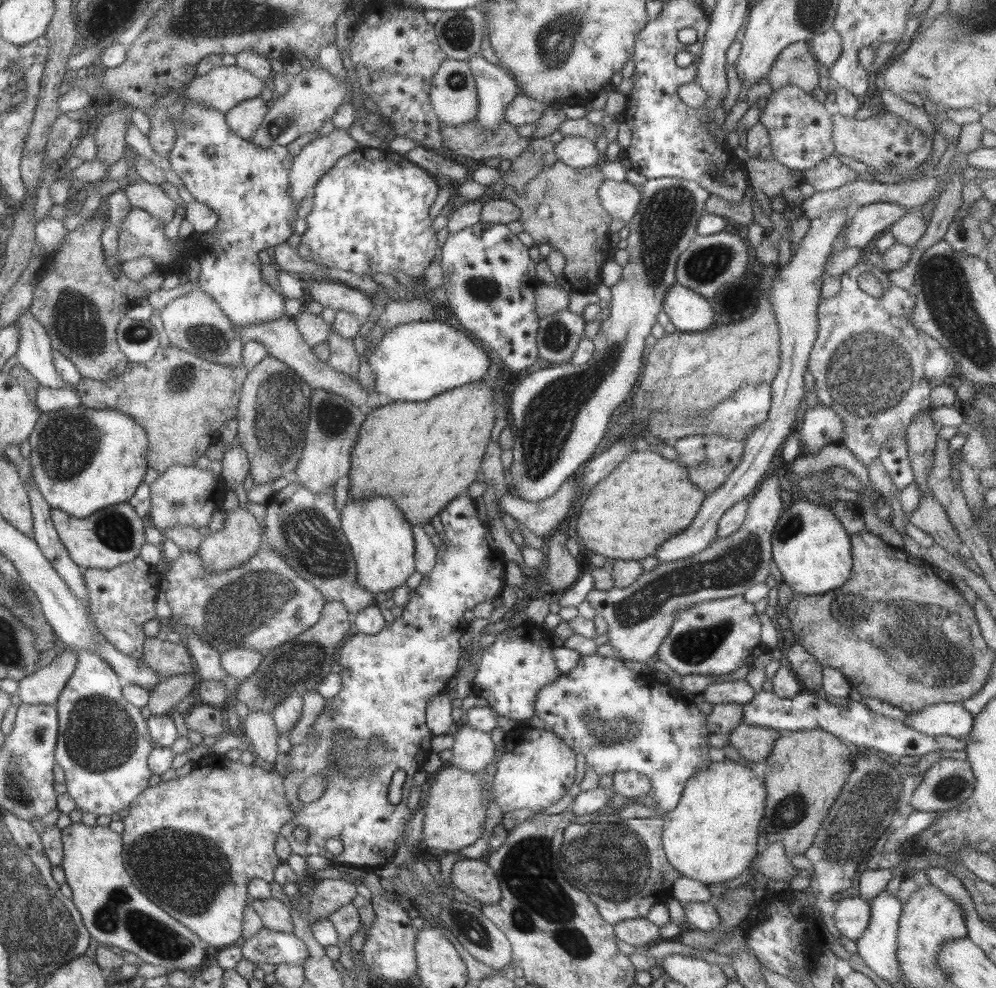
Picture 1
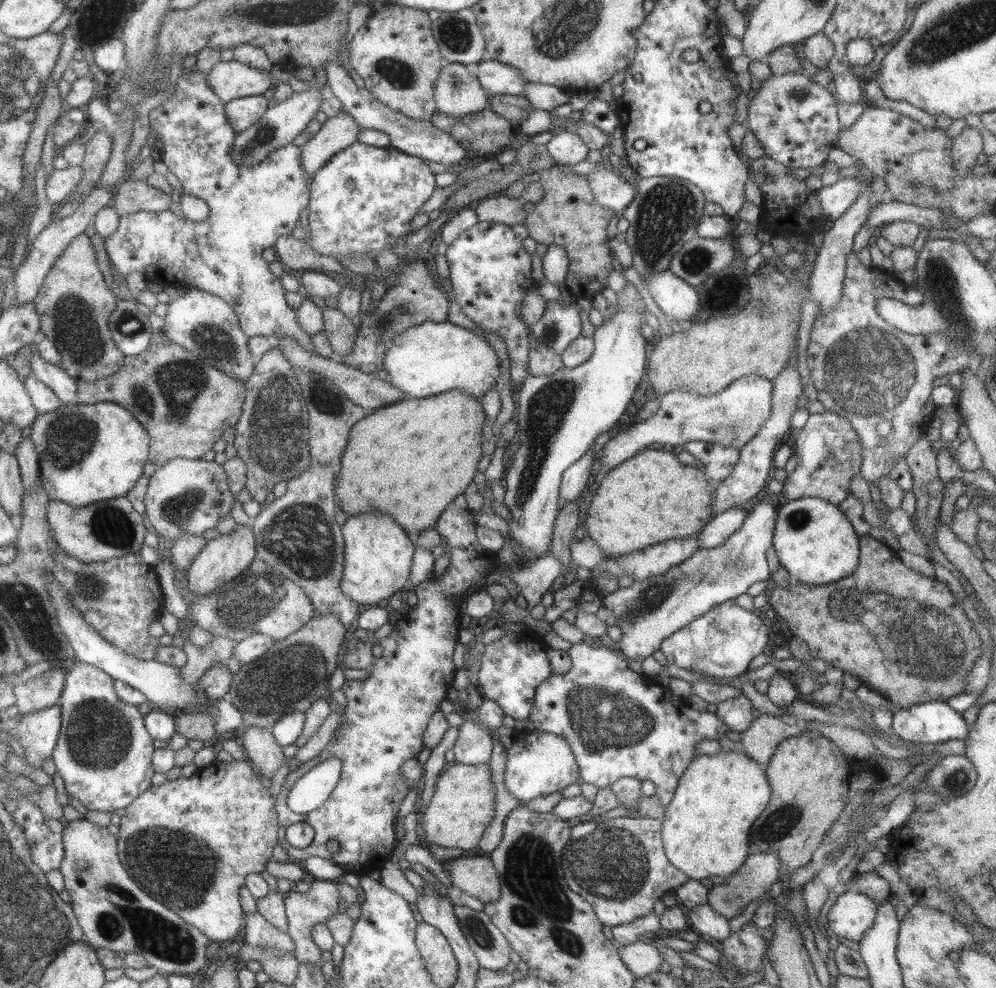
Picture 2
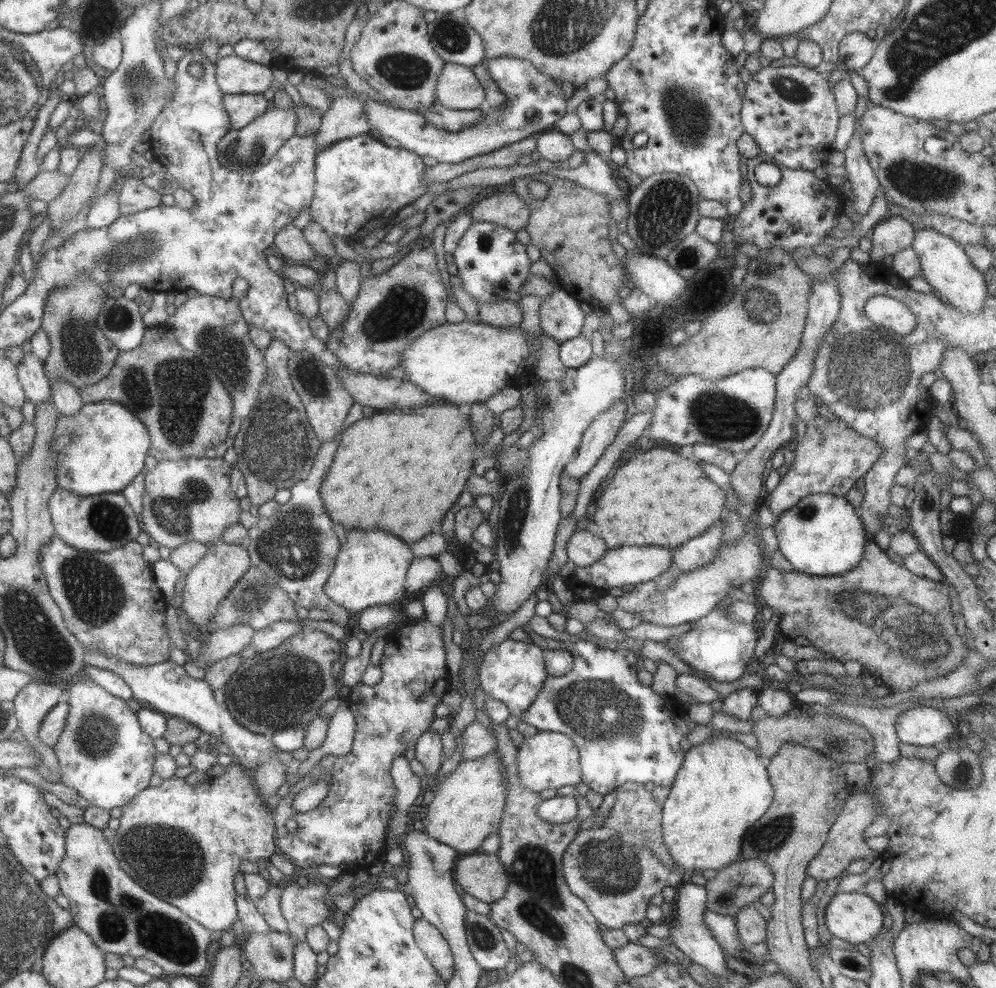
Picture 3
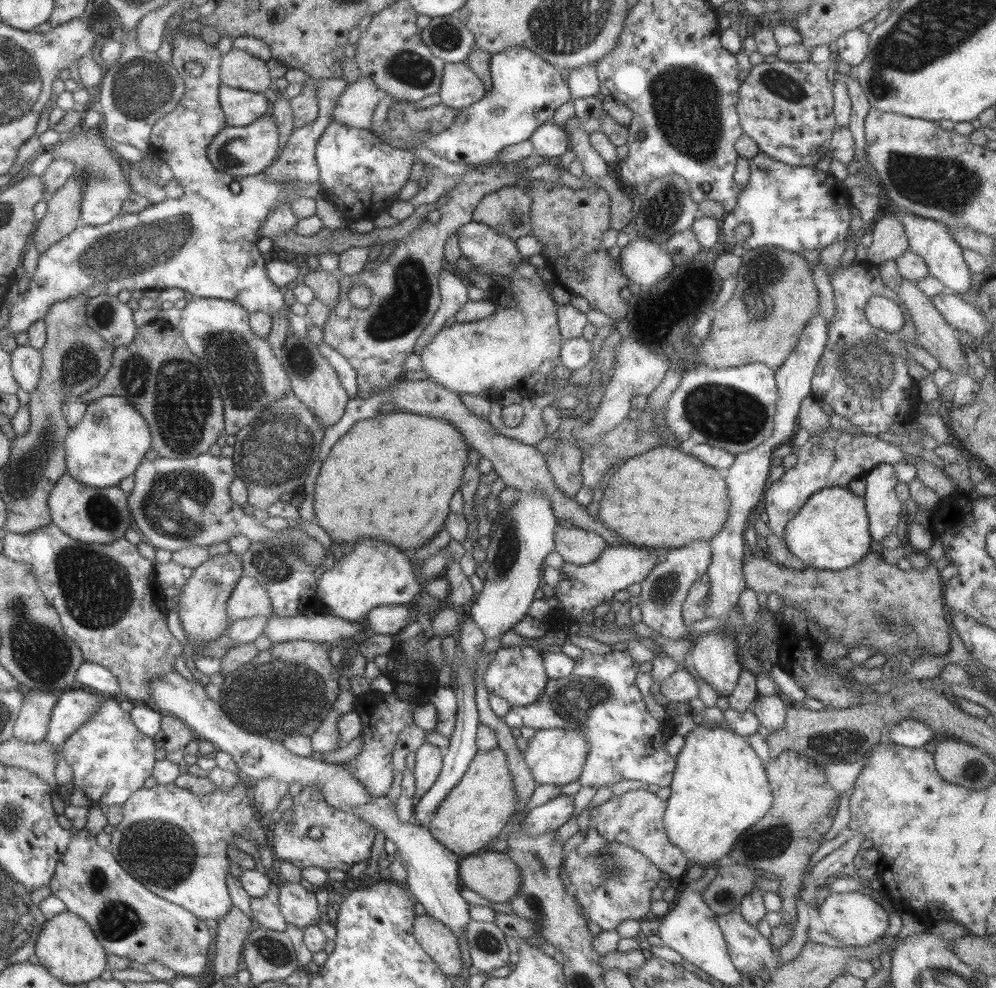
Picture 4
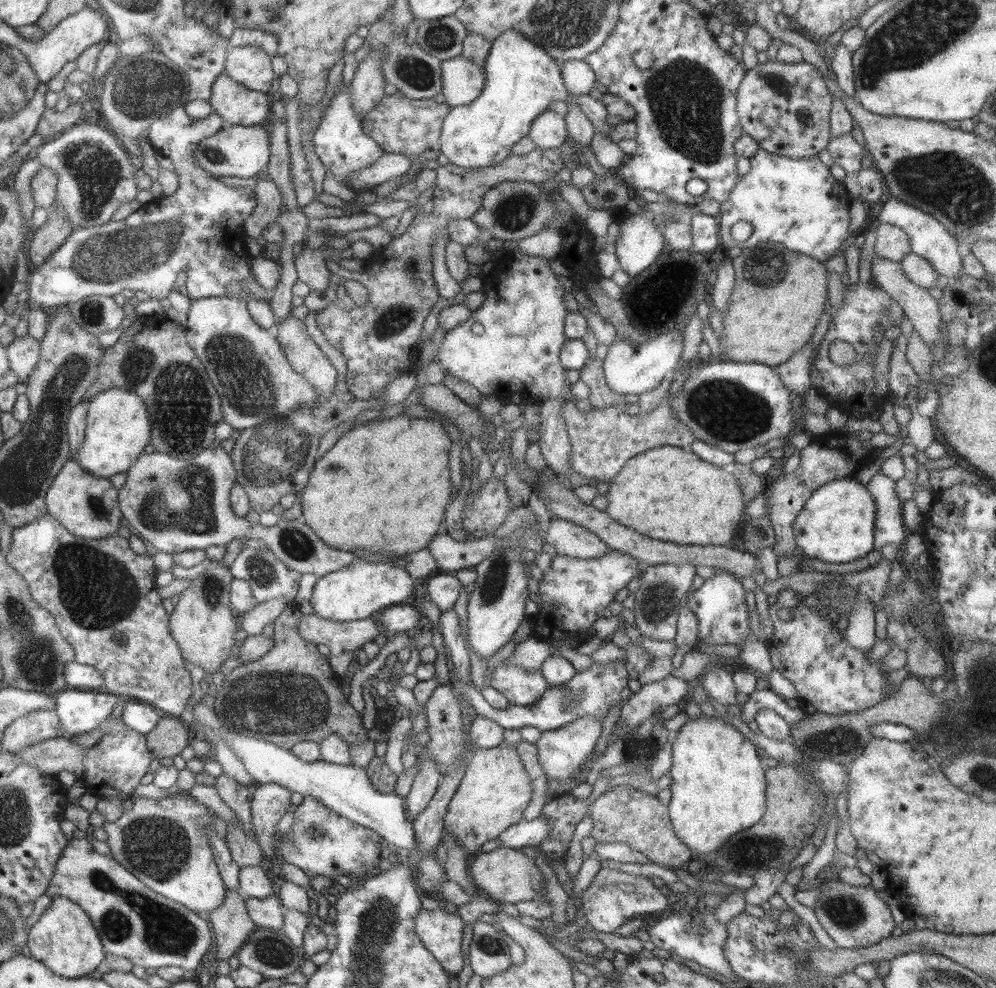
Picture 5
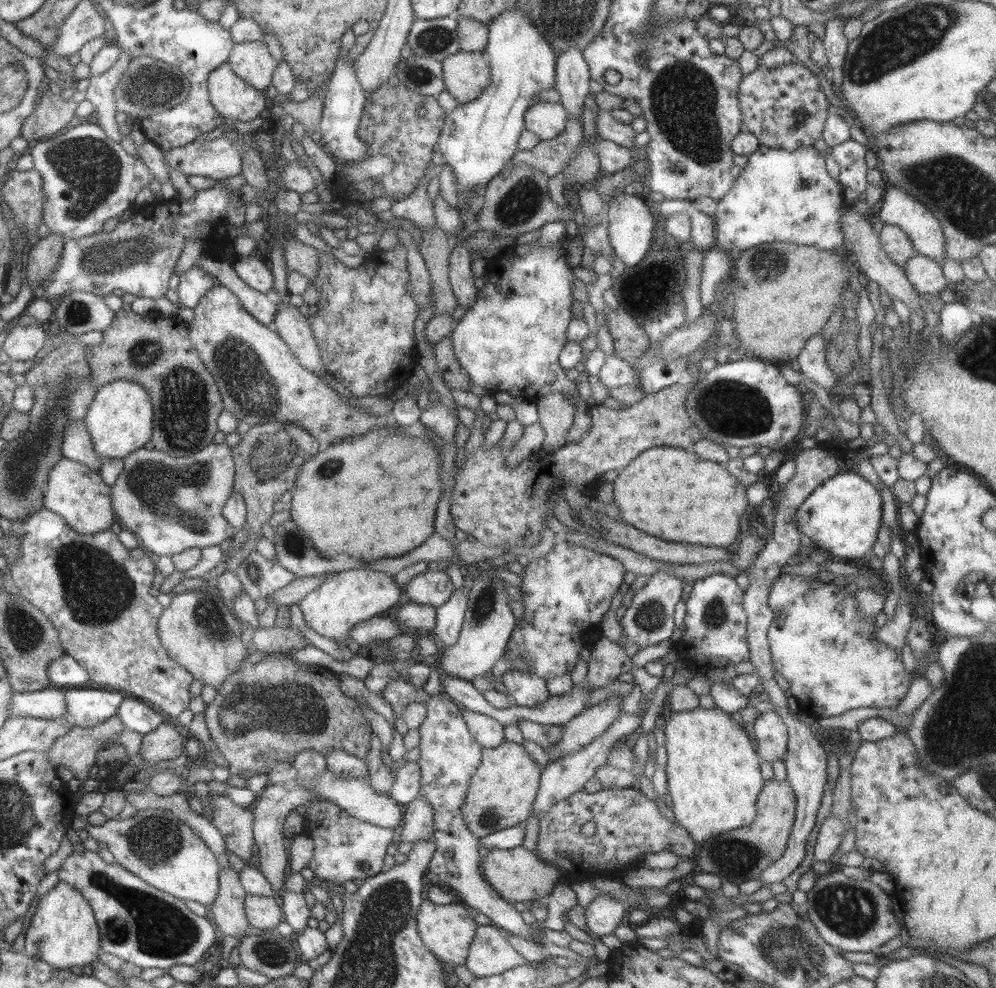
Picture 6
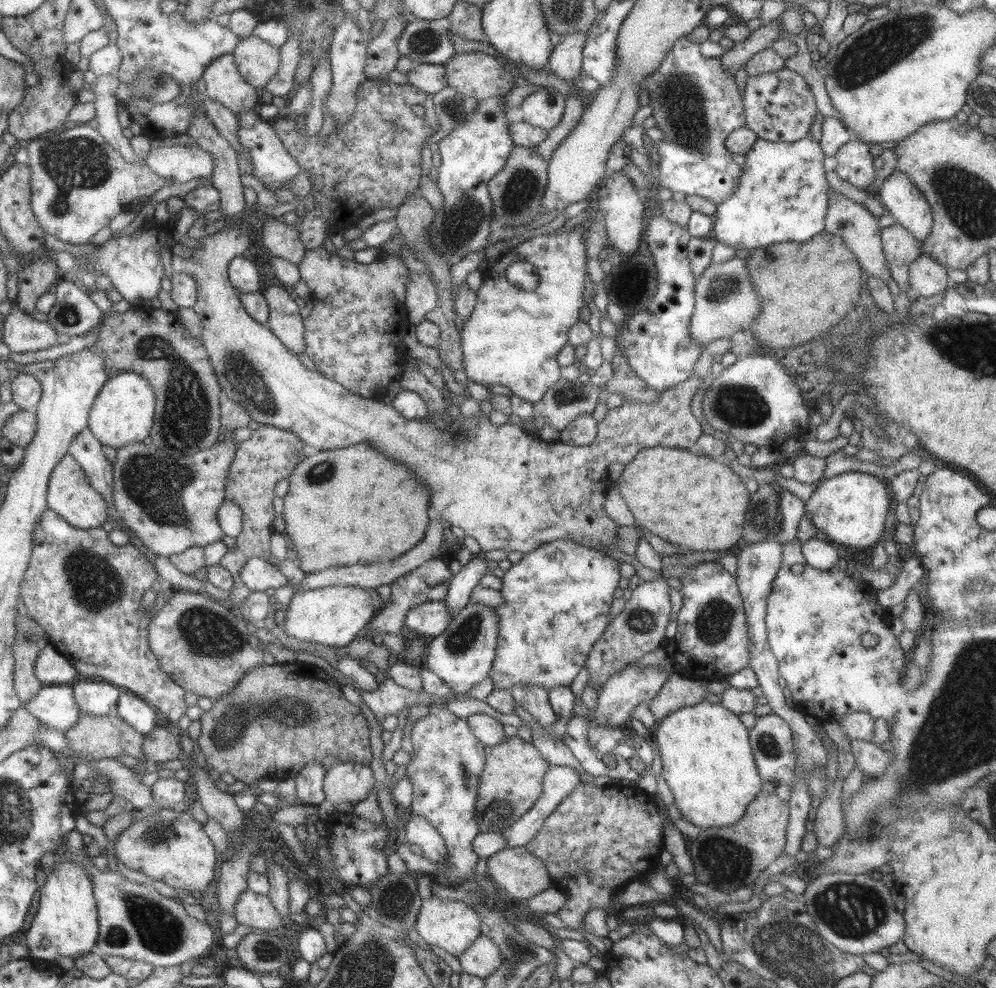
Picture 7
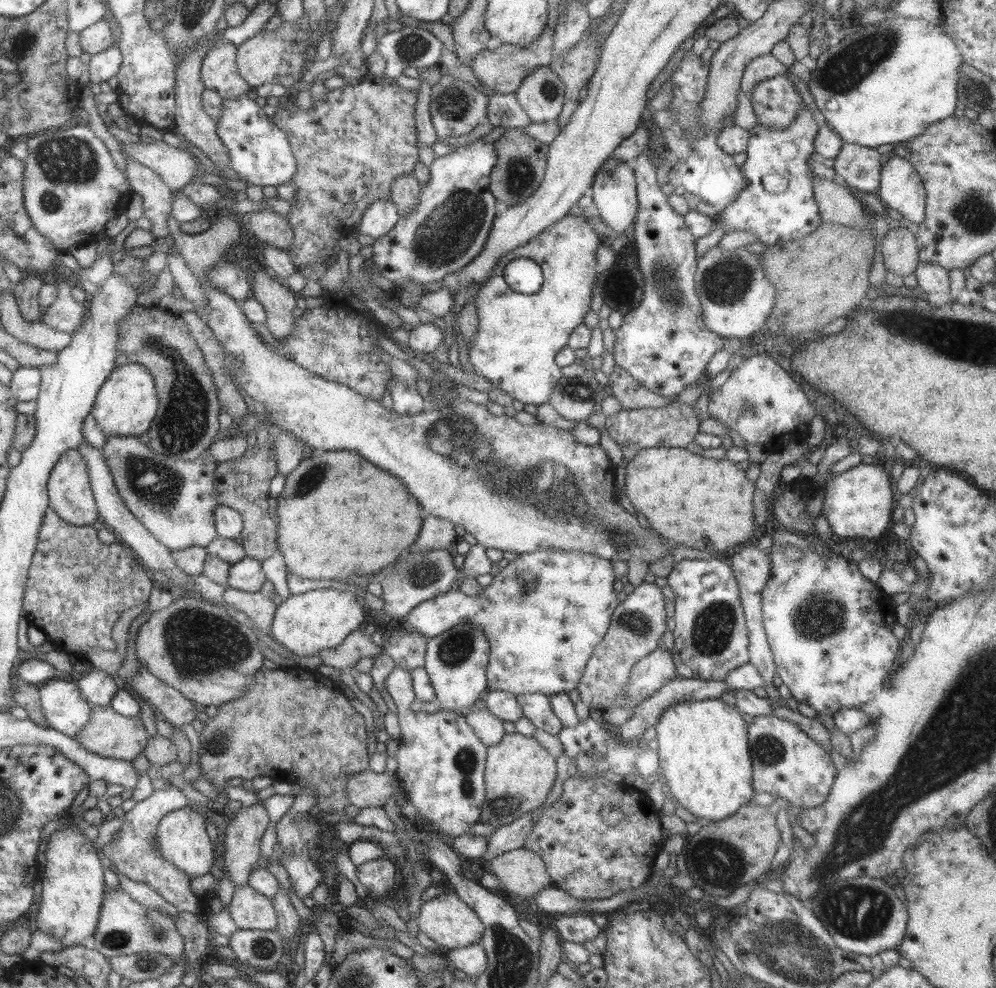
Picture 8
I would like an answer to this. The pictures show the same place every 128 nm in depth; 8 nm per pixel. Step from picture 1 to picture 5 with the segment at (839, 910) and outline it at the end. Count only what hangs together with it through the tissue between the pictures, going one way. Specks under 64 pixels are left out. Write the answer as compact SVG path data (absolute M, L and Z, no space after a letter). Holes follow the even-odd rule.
M830 876L825 884L821 884L822 890L812 908L817 921L842 949L860 949L874 945L889 937L895 923L883 900L879 899L877 890L870 885L850 886L841 882L835 876Z

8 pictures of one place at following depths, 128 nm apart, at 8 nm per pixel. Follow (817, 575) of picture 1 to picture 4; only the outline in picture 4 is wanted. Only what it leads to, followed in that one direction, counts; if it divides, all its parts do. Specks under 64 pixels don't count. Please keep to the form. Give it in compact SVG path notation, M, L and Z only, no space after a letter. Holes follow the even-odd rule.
M847 486L822 488L785 523L782 541L808 568L837 571L853 567L869 552L872 542L864 501L852 494Z

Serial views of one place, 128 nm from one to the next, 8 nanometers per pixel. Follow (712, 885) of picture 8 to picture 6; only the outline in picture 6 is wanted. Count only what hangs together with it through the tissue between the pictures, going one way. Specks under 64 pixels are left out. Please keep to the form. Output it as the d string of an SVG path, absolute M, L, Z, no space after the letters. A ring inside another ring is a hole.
M769 779L755 802L753 822L741 828L721 832L717 837L698 844L699 868L721 880L738 884L738 881L755 879L773 861L778 860L787 847L789 832L795 818L795 795L786 780Z

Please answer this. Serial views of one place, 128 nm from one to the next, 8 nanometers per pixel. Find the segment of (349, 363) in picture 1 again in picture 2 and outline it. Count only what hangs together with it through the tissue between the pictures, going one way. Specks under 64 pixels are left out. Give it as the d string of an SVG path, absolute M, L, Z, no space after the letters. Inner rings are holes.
M324 306L321 312L323 330L332 348L330 360L339 363L342 357L348 356L352 351L356 326L339 312L339 308Z

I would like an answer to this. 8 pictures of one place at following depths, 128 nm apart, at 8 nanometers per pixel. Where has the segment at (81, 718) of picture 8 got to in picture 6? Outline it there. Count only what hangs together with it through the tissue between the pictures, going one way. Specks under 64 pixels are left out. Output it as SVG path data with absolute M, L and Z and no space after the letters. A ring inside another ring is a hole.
M51 686L38 691L25 692L13 691L11 703L7 707L7 716L29 716L29 718L55 719L61 715L67 715L67 704L65 704L65 687Z

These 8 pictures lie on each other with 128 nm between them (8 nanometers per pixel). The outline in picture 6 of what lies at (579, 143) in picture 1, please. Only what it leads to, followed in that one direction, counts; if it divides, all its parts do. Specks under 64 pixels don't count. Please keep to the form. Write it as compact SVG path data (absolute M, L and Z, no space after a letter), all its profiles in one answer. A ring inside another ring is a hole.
M535 102L523 114L523 124L529 132L539 136L539 140L555 138L563 128L567 114L560 102Z

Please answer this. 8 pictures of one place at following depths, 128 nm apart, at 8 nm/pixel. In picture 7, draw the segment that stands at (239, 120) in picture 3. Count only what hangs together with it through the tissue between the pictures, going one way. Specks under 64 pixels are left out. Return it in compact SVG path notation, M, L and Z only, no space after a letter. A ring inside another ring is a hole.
M231 53L223 54L208 63L200 82L204 96L229 108L231 112L254 110L261 103L260 90L243 80Z

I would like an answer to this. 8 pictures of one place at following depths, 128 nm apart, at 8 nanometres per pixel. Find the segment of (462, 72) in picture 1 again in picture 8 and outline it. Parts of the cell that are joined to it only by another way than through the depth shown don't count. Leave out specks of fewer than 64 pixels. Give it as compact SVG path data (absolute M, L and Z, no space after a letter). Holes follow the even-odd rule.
M546 27L539 35L535 42L531 42L529 46L517 48L513 44L501 43L496 49L483 49L473 56L469 67L477 78L477 82L481 82L485 88L489 88L495 94L514 93L525 76L539 66L548 66L553 58L553 41L554 34Z

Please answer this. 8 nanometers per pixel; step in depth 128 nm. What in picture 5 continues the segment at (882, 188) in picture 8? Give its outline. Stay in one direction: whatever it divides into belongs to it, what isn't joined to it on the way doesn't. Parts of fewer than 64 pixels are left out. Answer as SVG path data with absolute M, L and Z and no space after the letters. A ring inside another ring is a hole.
M892 196L890 200L883 204L877 220L879 223L889 223L903 230L908 236L911 252L927 260L937 274L945 276L949 280L956 279L960 275L962 257L957 253L955 237L951 236L941 222L935 220L927 212L923 212L923 210L911 206L911 204L905 204L905 202L901 202L901 200Z

